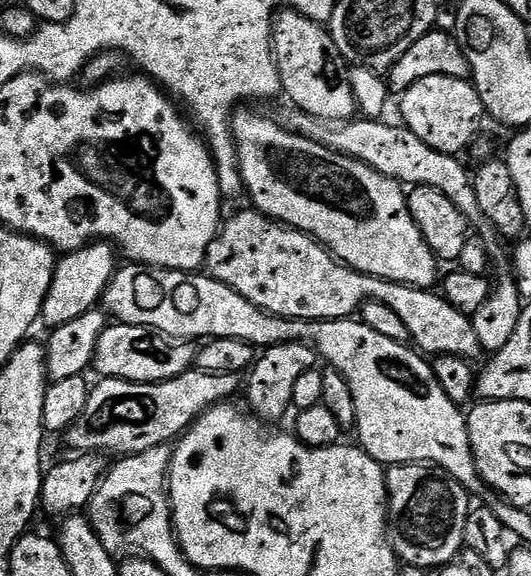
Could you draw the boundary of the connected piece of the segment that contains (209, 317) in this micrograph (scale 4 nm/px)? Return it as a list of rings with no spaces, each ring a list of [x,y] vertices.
[[[133,262],[125,265],[127,268],[119,267],[114,273],[114,277],[110,279],[110,284],[106,288],[106,292],[102,295],[100,301],[101,307],[119,324],[131,324],[132,326],[140,326],[141,328],[152,328],[154,331],[162,333],[165,336],[171,336],[174,339],[207,340],[232,338],[233,340],[248,341],[253,344],[255,349],[265,350],[276,346],[277,344],[287,343],[307,343],[311,345],[315,352],[323,361],[327,360],[329,367],[335,372],[339,372],[348,382],[348,390],[352,390],[352,398],[356,402],[356,433],[358,432],[357,443],[363,452],[366,452],[371,458],[377,460],[383,466],[393,466],[396,464],[428,464],[444,469],[452,478],[456,478],[456,482],[460,482],[466,488],[467,492],[475,497],[487,495],[488,489],[482,480],[482,475],[476,470],[476,462],[474,455],[470,449],[470,439],[468,438],[468,426],[466,425],[466,416],[463,409],[452,402],[452,398],[448,398],[448,394],[444,394],[440,382],[436,382],[436,374],[432,367],[431,361],[425,355],[419,354],[413,347],[396,342],[392,338],[387,338],[384,334],[377,333],[376,330],[362,322],[361,319],[346,317],[344,319],[334,320],[288,320],[279,316],[269,315],[266,311],[260,310],[259,307],[253,306],[238,291],[232,290],[231,287],[210,276],[199,273],[180,272],[174,269],[152,268],[148,264],[136,264]]]

